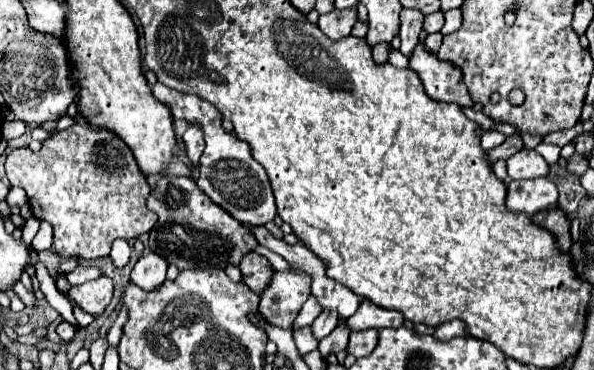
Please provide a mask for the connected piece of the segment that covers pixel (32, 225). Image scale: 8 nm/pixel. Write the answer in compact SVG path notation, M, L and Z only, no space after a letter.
M31 216L22 228L23 240L25 240L25 242L31 242L31 240L33 240L33 236L37 234L37 230L39 230L39 220L37 220L35 216Z

